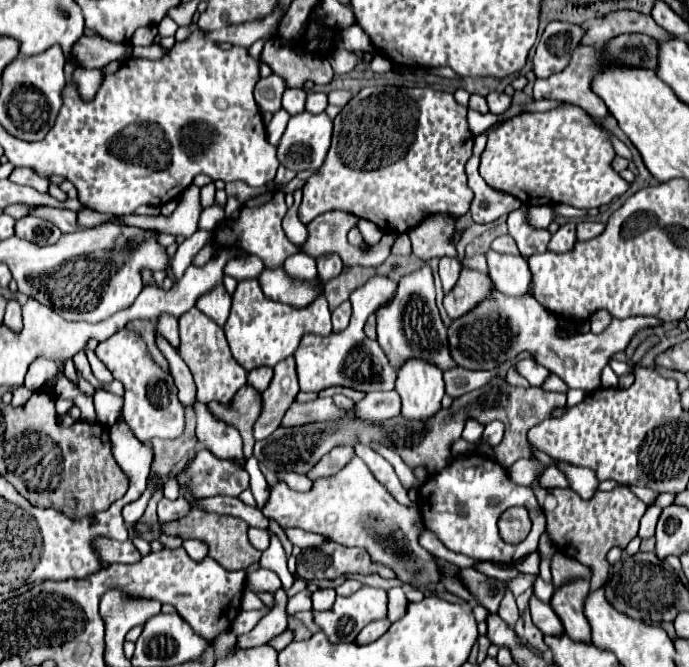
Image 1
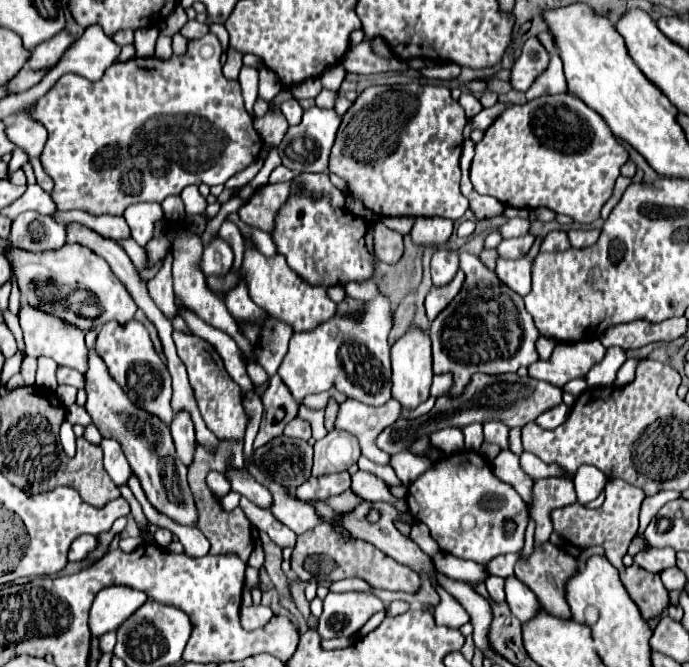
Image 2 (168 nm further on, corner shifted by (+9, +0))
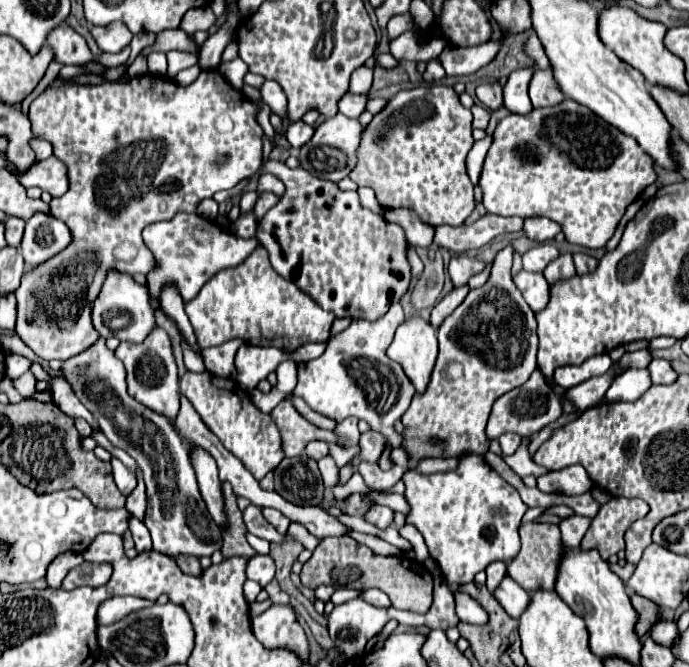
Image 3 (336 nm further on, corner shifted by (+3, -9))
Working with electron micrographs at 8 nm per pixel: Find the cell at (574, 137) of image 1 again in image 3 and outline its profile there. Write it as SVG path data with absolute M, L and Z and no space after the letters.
M564 99L556 107L532 109L528 115L508 115L494 131L492 147L486 155L480 175L482 205L488 213L502 217L548 217L562 227L568 243L588 249L602 249L614 235L626 207L654 181L654 159L640 149L636 139L624 135L610 123L604 123L588 107Z

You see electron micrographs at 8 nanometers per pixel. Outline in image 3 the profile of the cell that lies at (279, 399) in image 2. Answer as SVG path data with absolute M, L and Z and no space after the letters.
M282 401L270 413L282 429L284 437L284 453L288 457L300 457L310 441L330 441L338 445L338 437L334 431L324 431L310 421L306 421L292 405L292 401Z

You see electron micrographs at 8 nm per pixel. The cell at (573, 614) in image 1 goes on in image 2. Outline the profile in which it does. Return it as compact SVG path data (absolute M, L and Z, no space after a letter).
M546 542L542 548L536 548L528 560L518 560L516 564L516 578L522 580L528 588L534 590L542 608L550 612L550 616L558 616L562 620L570 620L572 612L566 602L566 582L578 572L578 562L574 556L558 550L554 544Z

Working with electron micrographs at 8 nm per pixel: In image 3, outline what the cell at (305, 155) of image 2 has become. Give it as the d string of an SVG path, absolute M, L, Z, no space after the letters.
M338 113L332 119L326 119L320 127L316 127L314 137L308 141L308 145L300 147L300 167L308 169L312 175L320 179L328 179L338 183L340 179L348 177L350 171L356 167L356 151L362 139L364 127L358 119L348 119L342 113Z

